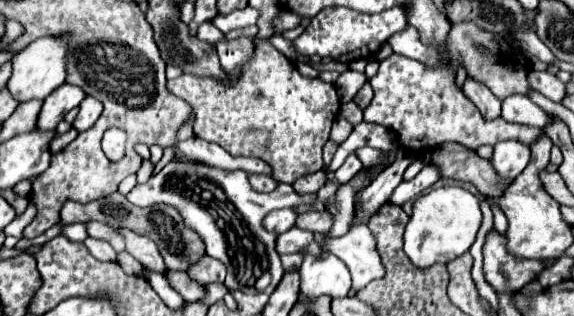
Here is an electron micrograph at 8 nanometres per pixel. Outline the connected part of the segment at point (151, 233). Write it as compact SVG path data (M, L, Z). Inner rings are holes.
M112 193L108 197L102 197L102 199L96 199L92 203L74 203L74 201L68 201L64 203L62 207L62 213L60 213L60 223L62 225L68 225L68 223L88 223L88 221L102 221L114 229L120 229L120 227L126 227L126 229L132 229L134 233L138 235L146 235L150 237L158 249L160 249L160 255L164 257L166 261L166 267L172 269L172 271L186 271L188 265L192 265L204 251L204 241L200 239L200 235L194 231L194 229L188 229L184 225L184 219L180 217L180 211L178 209L172 209L168 205L154 205L154 207L136 207L132 205L122 193Z

